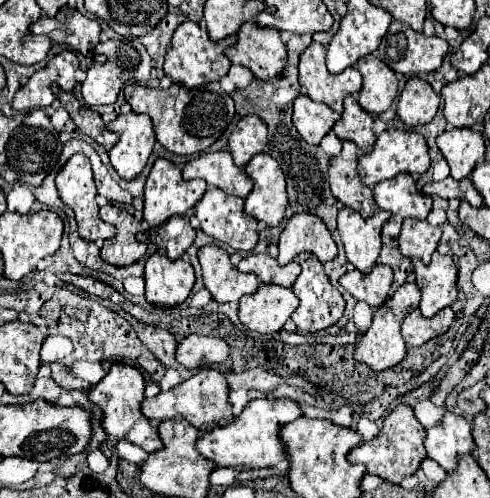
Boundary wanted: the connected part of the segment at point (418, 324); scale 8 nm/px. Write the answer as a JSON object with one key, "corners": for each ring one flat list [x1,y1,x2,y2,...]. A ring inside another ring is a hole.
{"corners":[[444,308,432,318,424,318,420,310,412,310,402,324,402,336,408,346,422,346,430,338,444,334,454,320,454,310]]}

